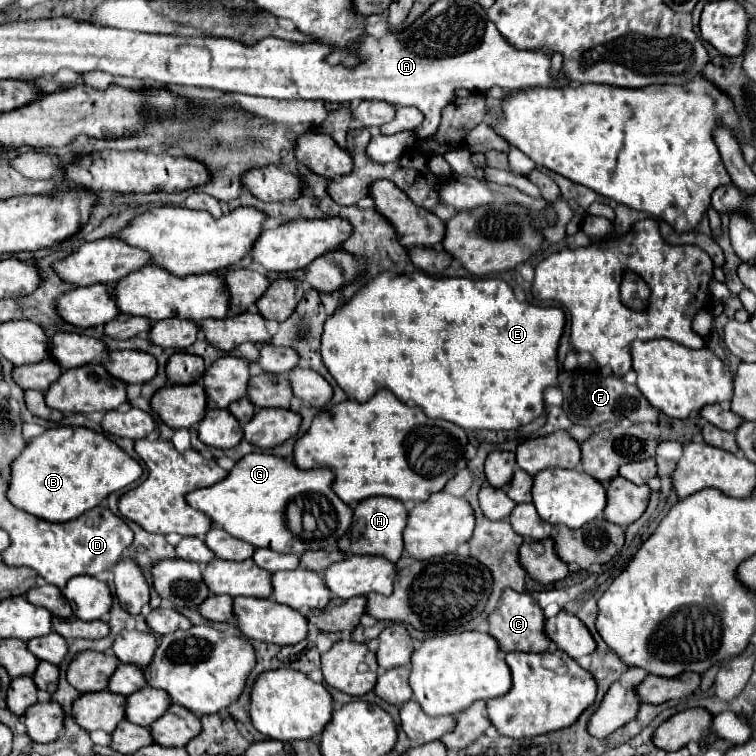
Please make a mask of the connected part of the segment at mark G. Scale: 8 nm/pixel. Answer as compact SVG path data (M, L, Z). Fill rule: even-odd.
M253 452L243 456L223 482L187 494L187 502L193 508L205 512L225 532L253 544L255 548L303 554L305 550L337 546L337 542L351 526L353 510L333 492L333 480L335 474L327 468L301 470L287 458ZM301 494L305 494L307 500L305 508L317 518L317 530L313 540L303 540L295 536L287 526L287 504Z

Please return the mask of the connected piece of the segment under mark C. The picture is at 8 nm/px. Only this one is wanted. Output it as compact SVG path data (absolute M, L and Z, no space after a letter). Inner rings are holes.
M505 590L497 608L489 614L489 634L499 642L503 652L545 652L549 638L545 634L545 616L537 600L527 592Z

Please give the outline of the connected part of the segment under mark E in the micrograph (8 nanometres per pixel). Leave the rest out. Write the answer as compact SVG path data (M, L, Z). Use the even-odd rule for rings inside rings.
M383 272L365 284L345 306L341 306L325 322L325 332L321 336L321 356L337 384L357 402L367 402L377 390L391 390L401 402L415 402L429 414L429 418L449 420L465 430L515 430L539 418L545 410L545 390L557 384L559 366L557 366L557 348L559 338L565 328L565 314L561 308L539 308L529 302L519 302L513 296L513 290L507 282L499 278L437 278L425 272L413 274L389 274Z

